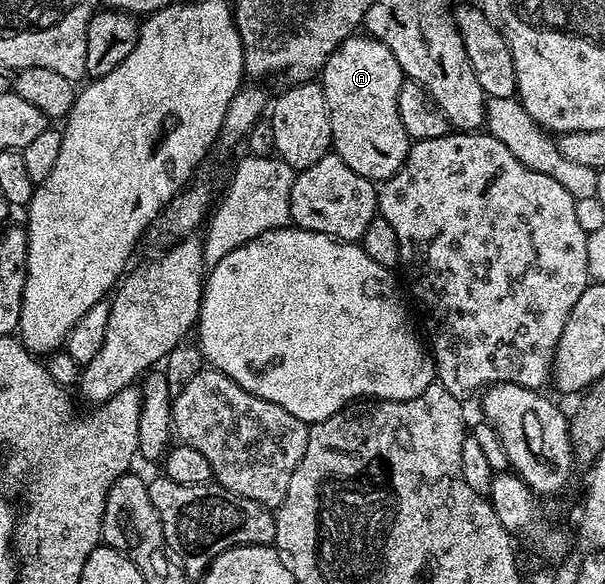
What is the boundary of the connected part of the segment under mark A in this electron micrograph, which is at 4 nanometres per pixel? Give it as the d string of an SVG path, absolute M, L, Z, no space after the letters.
M370 36L346 38L328 56L321 71L321 85L325 92L325 104L331 114L331 144L353 172L382 184L403 167L412 139L401 124L401 112L397 112L397 92L405 80L403 70L397 64L393 52Z

